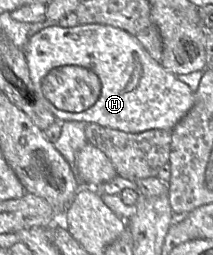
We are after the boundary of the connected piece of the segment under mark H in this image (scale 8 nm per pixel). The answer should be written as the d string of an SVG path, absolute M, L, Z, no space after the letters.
M95 23L75 27L51 25L32 35L23 51L35 95L57 121L97 123L128 133L172 130L194 104L195 93L190 87L153 59L137 38L117 27Z

